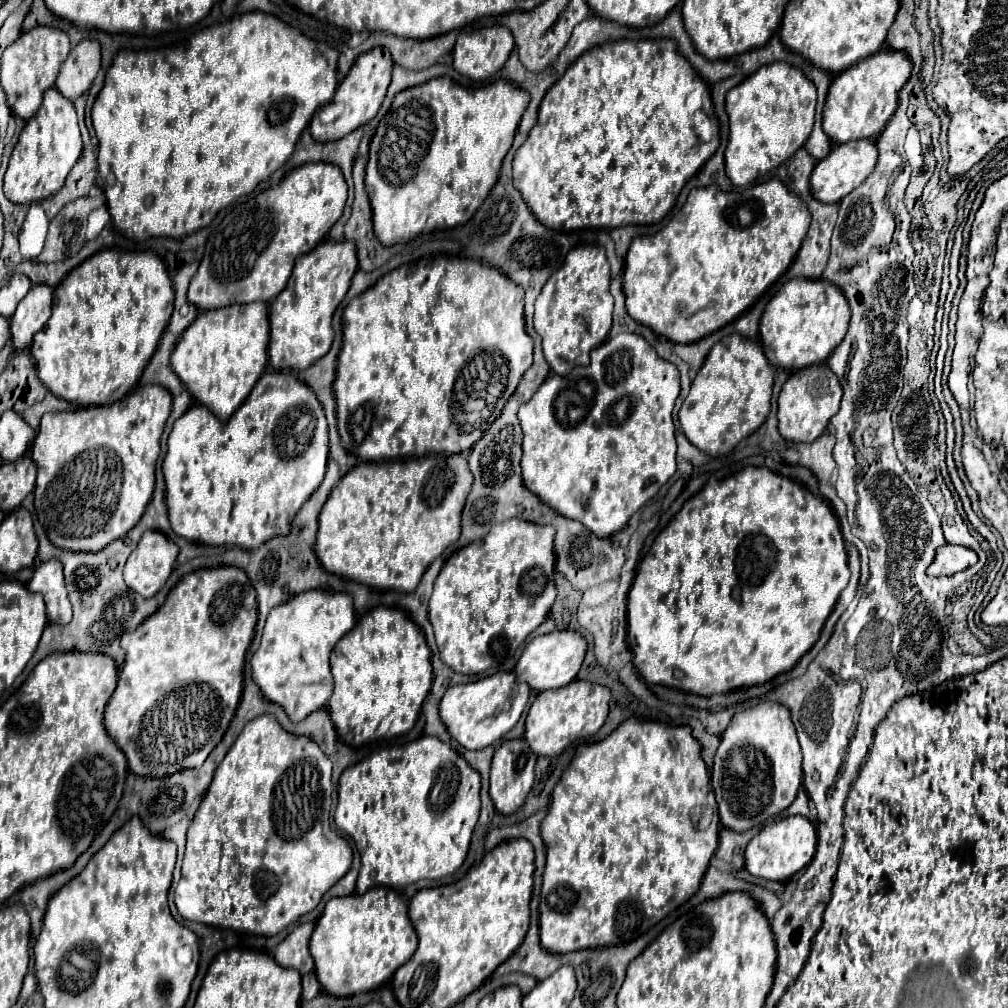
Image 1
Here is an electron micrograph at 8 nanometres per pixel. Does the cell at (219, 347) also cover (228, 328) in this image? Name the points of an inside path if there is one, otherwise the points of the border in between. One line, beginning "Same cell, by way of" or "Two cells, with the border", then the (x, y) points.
Same cell, by way of (221, 336)

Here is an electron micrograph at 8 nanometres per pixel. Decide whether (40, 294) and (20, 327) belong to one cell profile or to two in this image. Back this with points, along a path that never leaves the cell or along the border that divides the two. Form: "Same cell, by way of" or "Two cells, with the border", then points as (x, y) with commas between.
Same cell, by way of (23, 326)

